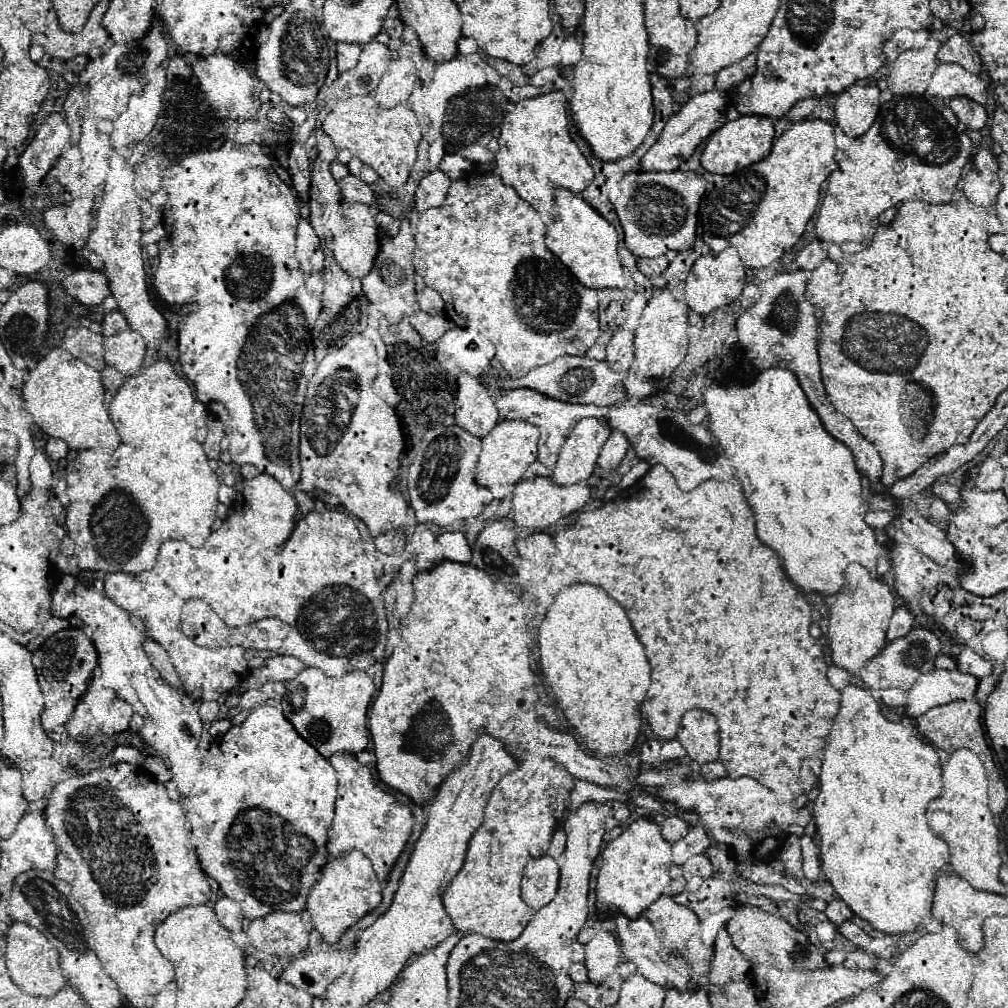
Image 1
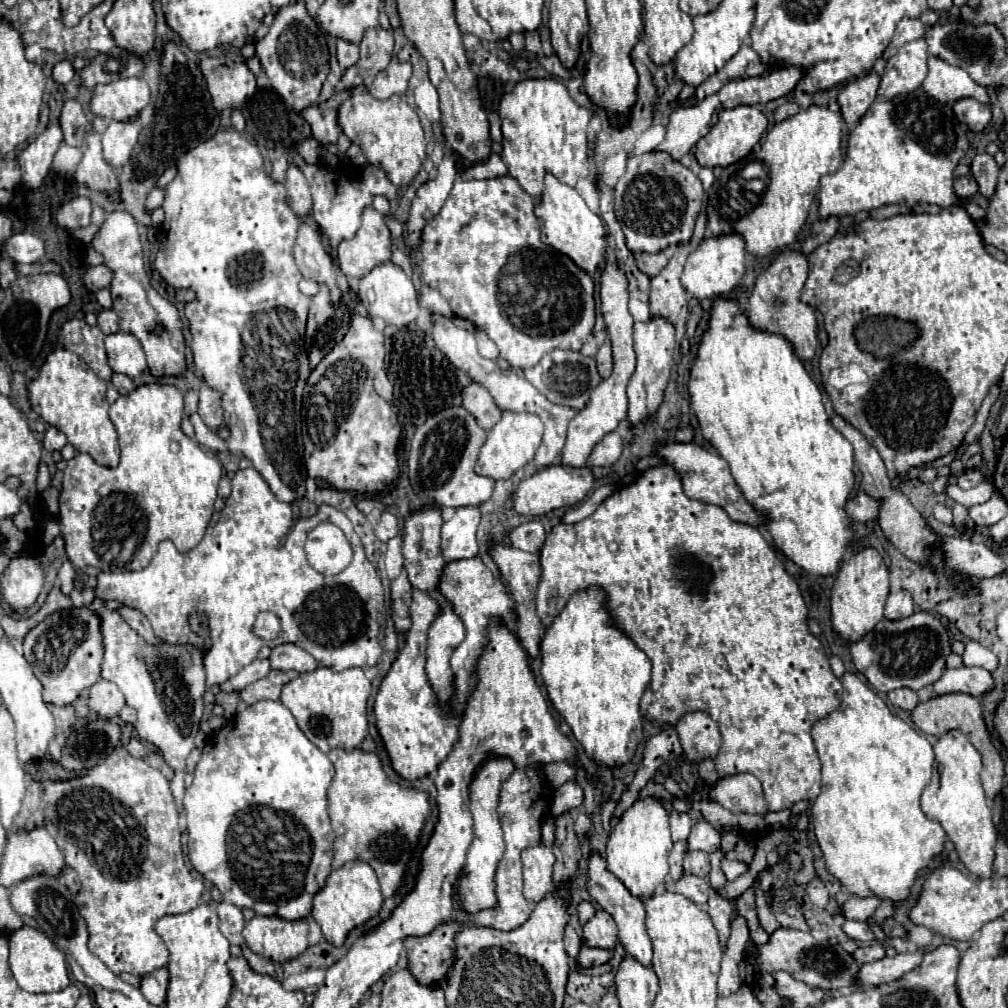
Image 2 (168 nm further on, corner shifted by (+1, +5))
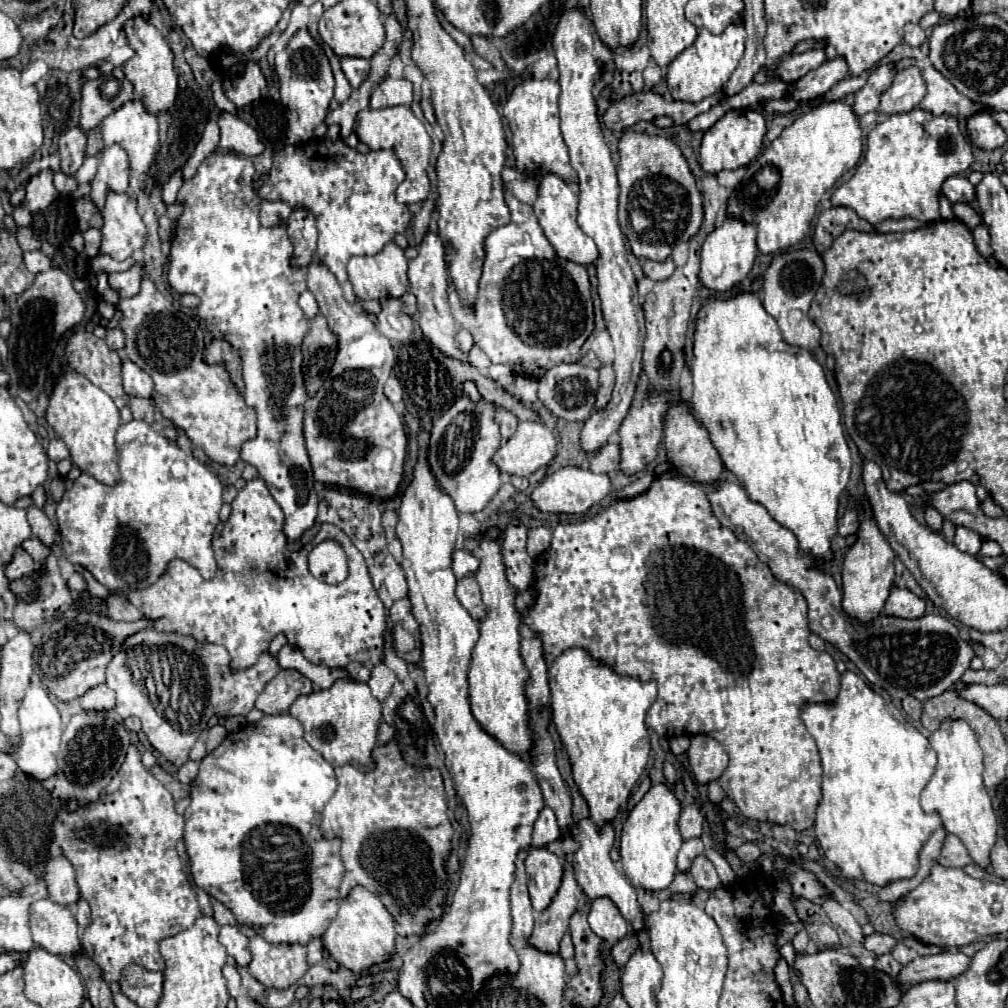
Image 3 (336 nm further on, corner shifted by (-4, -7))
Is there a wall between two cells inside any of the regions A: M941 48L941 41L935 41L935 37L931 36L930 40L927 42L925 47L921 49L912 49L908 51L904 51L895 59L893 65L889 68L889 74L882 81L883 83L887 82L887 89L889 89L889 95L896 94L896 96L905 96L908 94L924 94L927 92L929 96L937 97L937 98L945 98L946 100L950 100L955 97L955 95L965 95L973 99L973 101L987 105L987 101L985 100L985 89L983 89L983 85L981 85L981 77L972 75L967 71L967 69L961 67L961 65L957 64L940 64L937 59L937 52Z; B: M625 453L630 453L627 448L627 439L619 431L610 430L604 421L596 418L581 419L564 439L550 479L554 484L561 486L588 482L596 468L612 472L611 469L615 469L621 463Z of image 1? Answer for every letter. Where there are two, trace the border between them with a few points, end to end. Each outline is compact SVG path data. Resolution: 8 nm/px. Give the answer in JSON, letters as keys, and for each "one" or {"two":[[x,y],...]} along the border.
{"A":{"two":[[940,64],[932,72],[926,86],[926,91]]},"B":{"two":[[610,430],[597,459],[596,465],[598,467]]}}

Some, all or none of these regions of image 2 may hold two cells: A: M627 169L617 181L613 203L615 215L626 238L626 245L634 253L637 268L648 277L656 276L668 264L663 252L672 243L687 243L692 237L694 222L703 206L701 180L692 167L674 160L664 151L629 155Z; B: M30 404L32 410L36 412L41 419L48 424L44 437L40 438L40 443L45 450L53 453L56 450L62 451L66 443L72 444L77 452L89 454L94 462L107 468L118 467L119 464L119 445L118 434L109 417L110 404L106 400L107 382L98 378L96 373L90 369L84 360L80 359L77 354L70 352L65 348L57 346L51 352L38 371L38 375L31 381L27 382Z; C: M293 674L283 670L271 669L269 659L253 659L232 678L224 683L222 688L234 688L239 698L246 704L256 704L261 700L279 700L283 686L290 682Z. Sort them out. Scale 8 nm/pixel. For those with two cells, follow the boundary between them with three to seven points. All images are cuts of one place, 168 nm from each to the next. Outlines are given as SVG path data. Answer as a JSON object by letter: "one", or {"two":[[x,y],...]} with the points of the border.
{"A":{"two":[[662,251],[649,253],[638,250],[634,253]]},"B":{"two":[[48,425],[54,425],[65,436],[67,442]]},"C":{"two":[[271,669],[263,677],[246,685],[239,691]]}}

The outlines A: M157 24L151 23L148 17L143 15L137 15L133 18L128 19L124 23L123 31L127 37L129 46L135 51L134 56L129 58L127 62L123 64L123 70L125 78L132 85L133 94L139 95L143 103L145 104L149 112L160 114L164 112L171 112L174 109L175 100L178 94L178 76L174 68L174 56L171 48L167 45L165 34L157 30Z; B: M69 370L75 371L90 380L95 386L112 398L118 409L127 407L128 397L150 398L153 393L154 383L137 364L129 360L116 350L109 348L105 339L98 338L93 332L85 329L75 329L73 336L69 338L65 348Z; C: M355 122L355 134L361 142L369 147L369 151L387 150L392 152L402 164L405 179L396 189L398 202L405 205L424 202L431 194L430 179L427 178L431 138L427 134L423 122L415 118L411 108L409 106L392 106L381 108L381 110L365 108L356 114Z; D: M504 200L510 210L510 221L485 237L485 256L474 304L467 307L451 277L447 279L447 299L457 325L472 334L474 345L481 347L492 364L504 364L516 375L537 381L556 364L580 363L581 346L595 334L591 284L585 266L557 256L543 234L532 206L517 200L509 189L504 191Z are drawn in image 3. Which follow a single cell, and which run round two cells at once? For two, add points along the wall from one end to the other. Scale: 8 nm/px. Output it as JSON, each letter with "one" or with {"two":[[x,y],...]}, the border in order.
{"A":"one","B":{"two":[[123,356],[120,369],[121,385],[128,396]]},"C":"one","D":"one"}

